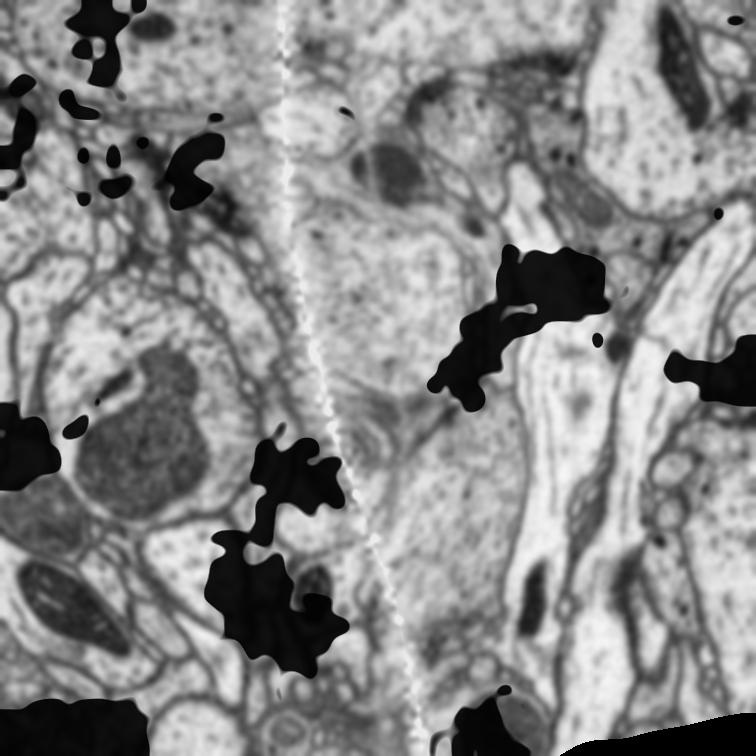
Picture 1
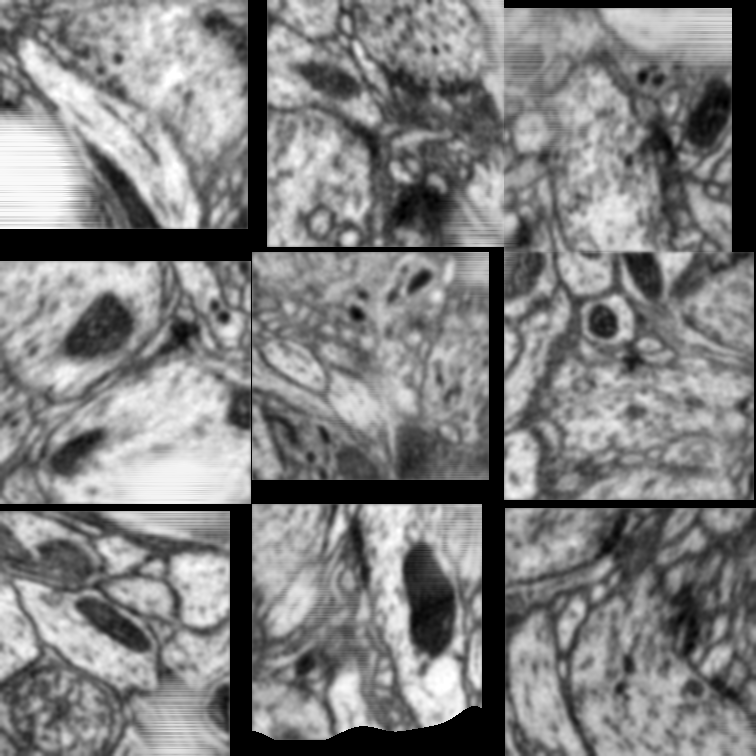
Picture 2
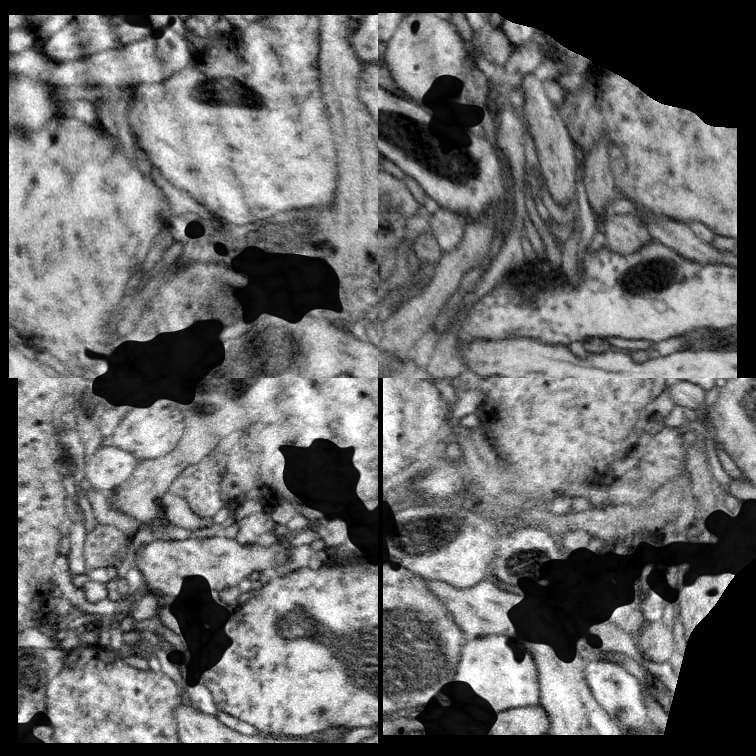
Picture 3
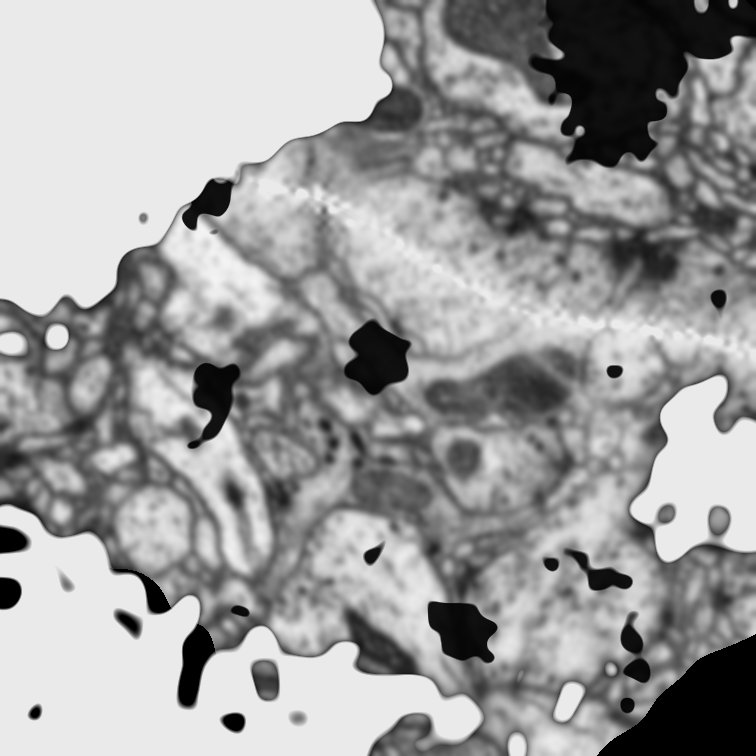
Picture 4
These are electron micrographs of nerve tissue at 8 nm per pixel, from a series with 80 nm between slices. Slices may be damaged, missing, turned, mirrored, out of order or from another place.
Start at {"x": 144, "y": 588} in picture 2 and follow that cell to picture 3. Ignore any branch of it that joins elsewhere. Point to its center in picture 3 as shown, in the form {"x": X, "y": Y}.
{"x": 513, "y": 730}

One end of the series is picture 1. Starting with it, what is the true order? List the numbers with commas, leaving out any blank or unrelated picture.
1, 4, 3, 2

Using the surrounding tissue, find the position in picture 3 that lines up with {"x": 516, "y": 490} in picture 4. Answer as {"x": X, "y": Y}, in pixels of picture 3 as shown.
{"x": 165, "y": 319}

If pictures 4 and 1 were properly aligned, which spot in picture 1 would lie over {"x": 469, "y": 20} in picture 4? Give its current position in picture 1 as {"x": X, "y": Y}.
{"x": 174, "y": 476}

